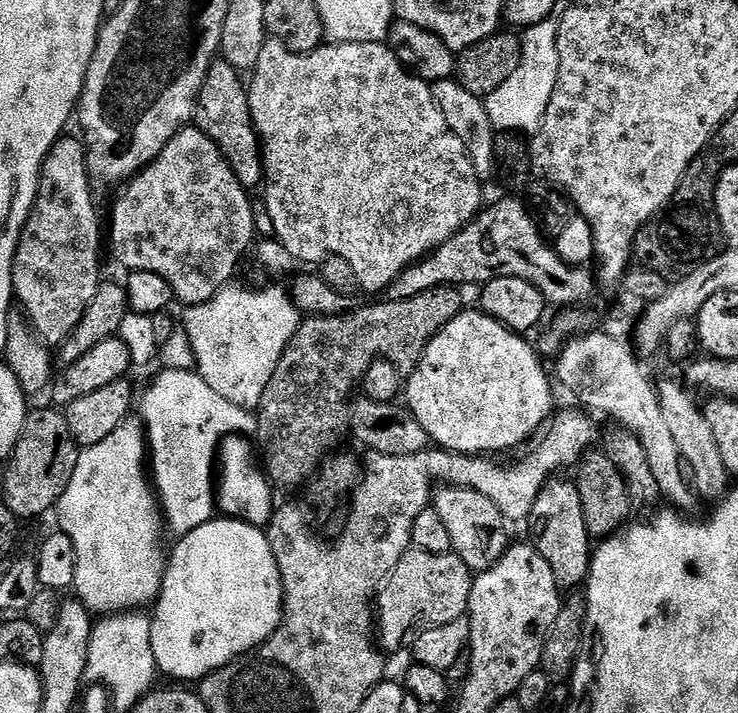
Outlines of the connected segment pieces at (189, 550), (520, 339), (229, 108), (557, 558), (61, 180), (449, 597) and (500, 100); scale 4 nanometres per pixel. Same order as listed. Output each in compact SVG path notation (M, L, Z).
M213 518L207 524L198 526L198 530L188 532L185 536L179 537L175 543L176 549L170 552L170 559L167 561L164 570L164 581L160 587L160 595L154 601L154 607L151 609L153 612L150 612L150 619L152 621L150 646L154 650L157 669L163 675L165 672L166 675L173 676L176 679L173 681L176 682L188 682L184 680L199 682L212 672L217 672L218 669L231 664L239 656L245 656L247 652L259 648L260 645L265 644L275 634L277 629L280 628L280 620L284 616L284 587L282 586L280 571L278 570L278 562L274 558L274 550L268 541L268 533L263 527L246 524L242 520L231 518Z
M479 310L461 311L459 316L453 318L446 327L444 327L437 336L435 336L426 346L426 350L422 354L422 358L418 362L418 366L412 371L412 375L406 380L406 394L408 390L408 401L406 407L411 412L412 417L422 425L426 430L429 441L433 445L447 448L449 452L466 452L470 456L478 456L481 454L500 454L496 452L508 452L511 448L516 448L519 444L527 445L543 429L553 415L552 408L552 384L548 381L550 372L544 369L544 364L540 361L540 356L527 344L525 337L521 333L512 331L502 322L498 322L494 318L485 316Z
M222 58L212 61L204 79L198 101L198 127L218 146L238 182L249 190L259 189L264 183L264 158L260 137L252 124L252 111L248 101L248 84L242 73Z
M553 478L545 484L532 507L530 525L536 531L538 547L542 558L550 562L550 570L554 570L554 578L561 589L576 588L585 583L592 565L594 551L593 537L586 530L586 518L582 514L582 498L578 498L578 490L571 479Z
M65 134L54 142L54 146L46 154L44 165L40 171L40 185L34 206L30 210L28 220L20 232L20 241L14 254L12 267L12 291L14 300L22 309L32 331L49 346L58 346L82 322L82 314L86 314L86 306L94 302L94 294L98 294L98 286L102 282L100 276L100 244L102 248L102 216L96 213L96 200L92 197L94 181L88 175L88 150L83 139L76 140L71 134Z
M415 546L409 548L406 555L398 562L398 566L388 575L388 579L381 584L374 601L374 608L378 613L379 647L389 653L396 652L404 643L405 647L413 639L415 633L426 628L433 628L435 624L454 622L465 616L468 611L473 579L474 573L454 551L427 552Z
M549 18L538 22L523 33L518 70L514 70L514 74L510 74L510 78L506 78L506 82L502 82L498 90L486 97L486 111L493 129L521 134L535 134L540 129L546 106L550 106L550 98L558 82L559 29L559 19Z

